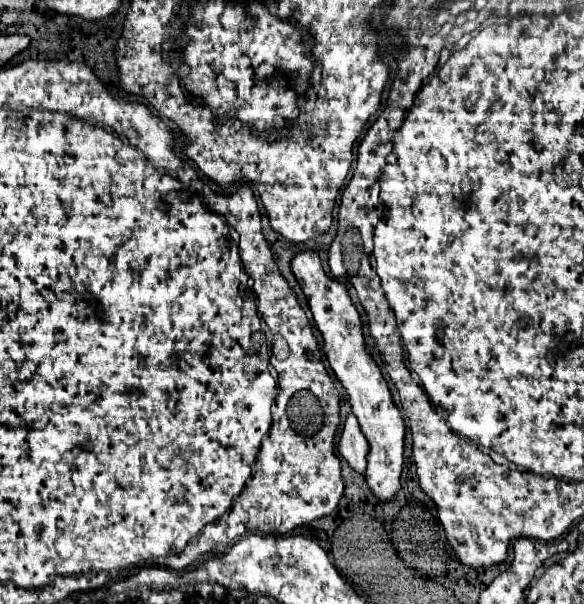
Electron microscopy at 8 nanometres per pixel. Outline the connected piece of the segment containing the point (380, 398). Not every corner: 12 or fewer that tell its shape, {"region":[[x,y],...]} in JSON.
{"region":[[313,250],[291,270],[365,438],[367,484],[401,488],[405,424],[347,286]]}

